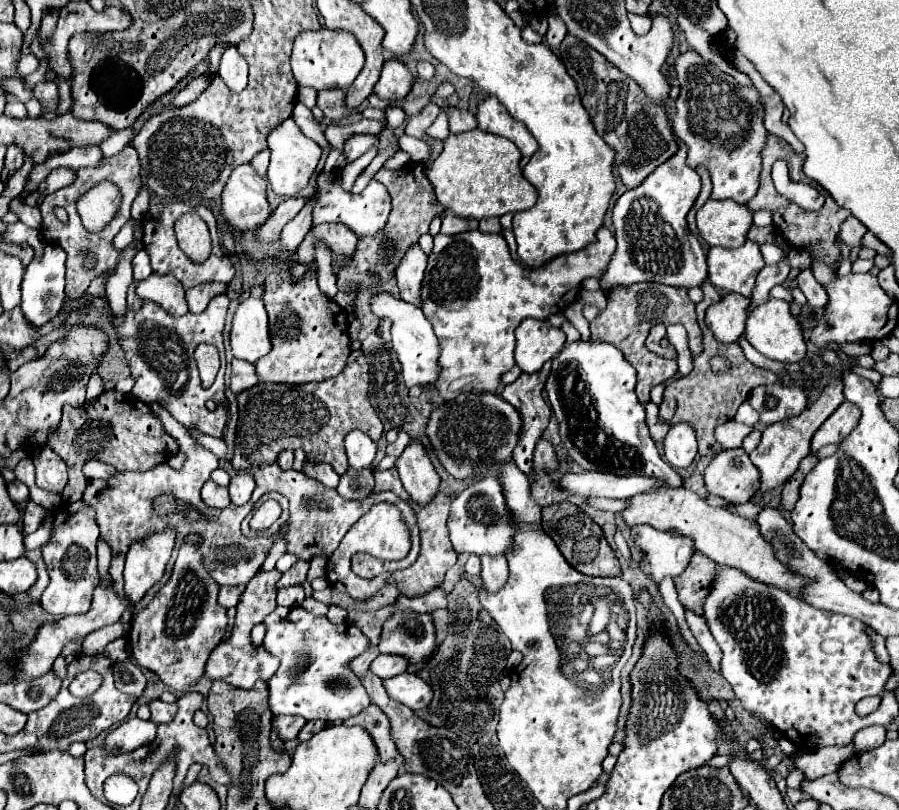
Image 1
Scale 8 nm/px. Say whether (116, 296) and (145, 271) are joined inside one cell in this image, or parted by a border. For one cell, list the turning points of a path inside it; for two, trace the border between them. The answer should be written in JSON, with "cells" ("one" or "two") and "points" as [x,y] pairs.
{"cells":"two","points":[[133,282],[132,261],[134,260],[134,257],[136,257],[136,255],[144,248]]}

